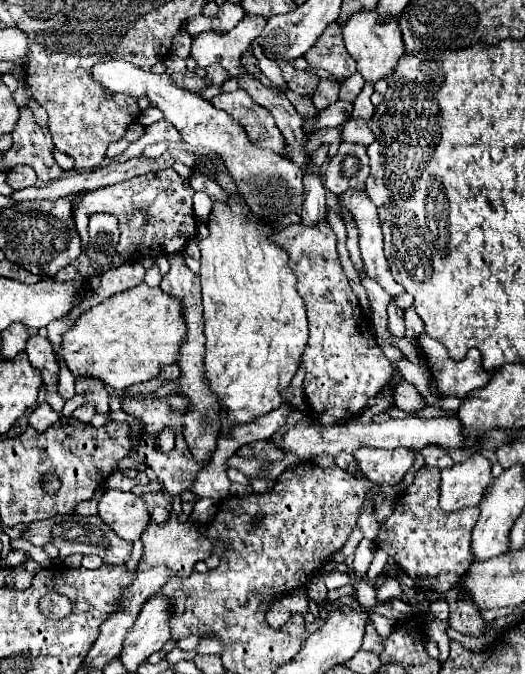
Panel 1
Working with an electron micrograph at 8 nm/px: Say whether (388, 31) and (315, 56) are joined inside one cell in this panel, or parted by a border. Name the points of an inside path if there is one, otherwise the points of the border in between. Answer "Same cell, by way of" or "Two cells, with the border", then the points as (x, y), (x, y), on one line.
Two cells, with the border (342, 27), (343, 42), (345, 48), (347, 49), (347, 52), (349, 52), (351, 58), (354, 58), (354, 61), (356, 62), (357, 73)

